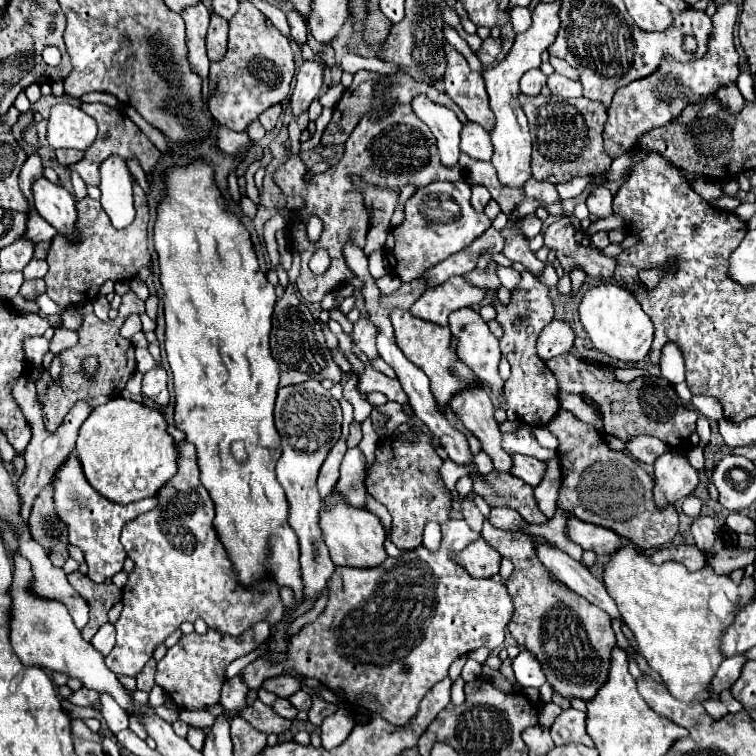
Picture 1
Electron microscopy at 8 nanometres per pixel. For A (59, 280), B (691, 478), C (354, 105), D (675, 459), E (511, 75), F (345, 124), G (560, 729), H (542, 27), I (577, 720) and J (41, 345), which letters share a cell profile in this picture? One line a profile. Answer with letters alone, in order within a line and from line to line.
A
B D
C F
E H
G I
J

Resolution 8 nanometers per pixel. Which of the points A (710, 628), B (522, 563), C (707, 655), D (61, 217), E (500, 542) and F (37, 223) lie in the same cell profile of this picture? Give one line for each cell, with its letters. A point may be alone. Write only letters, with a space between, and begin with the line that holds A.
A C
B E
D
F

